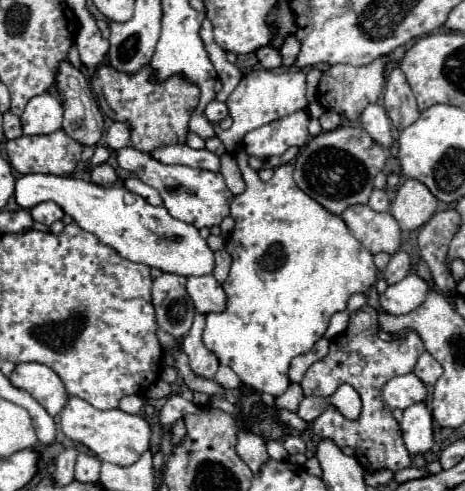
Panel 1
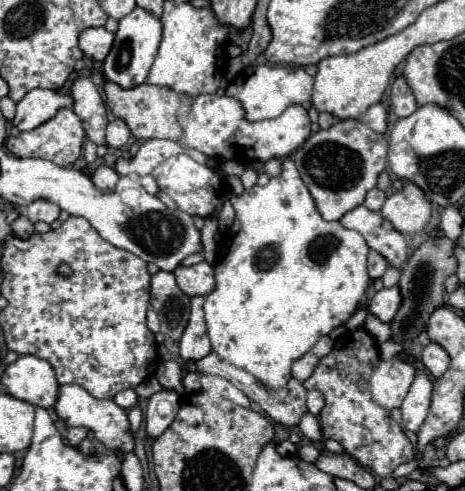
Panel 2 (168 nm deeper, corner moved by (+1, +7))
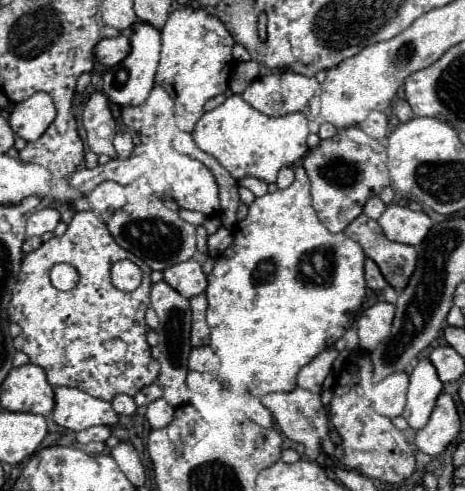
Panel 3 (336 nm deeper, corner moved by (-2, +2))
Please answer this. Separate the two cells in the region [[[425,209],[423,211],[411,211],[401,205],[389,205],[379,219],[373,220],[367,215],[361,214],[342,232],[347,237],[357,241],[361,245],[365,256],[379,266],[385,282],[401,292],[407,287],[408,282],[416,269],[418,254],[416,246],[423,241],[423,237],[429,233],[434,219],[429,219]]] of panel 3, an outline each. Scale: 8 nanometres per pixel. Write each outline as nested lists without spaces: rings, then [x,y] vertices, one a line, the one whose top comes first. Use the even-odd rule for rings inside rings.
[[[389,205],[377,220],[385,238],[394,243],[419,246],[423,237],[429,233],[434,219],[429,219],[425,209],[411,211],[401,205]]]
[[[364,214],[357,216],[352,223],[347,225],[347,228],[342,233],[361,245],[366,258],[371,259],[379,266],[388,286],[394,287],[398,292],[403,291],[403,289],[407,287],[408,282],[413,276],[413,272],[416,269],[418,260],[417,250],[414,246],[389,241],[389,239],[385,238],[377,220],[373,220]]]

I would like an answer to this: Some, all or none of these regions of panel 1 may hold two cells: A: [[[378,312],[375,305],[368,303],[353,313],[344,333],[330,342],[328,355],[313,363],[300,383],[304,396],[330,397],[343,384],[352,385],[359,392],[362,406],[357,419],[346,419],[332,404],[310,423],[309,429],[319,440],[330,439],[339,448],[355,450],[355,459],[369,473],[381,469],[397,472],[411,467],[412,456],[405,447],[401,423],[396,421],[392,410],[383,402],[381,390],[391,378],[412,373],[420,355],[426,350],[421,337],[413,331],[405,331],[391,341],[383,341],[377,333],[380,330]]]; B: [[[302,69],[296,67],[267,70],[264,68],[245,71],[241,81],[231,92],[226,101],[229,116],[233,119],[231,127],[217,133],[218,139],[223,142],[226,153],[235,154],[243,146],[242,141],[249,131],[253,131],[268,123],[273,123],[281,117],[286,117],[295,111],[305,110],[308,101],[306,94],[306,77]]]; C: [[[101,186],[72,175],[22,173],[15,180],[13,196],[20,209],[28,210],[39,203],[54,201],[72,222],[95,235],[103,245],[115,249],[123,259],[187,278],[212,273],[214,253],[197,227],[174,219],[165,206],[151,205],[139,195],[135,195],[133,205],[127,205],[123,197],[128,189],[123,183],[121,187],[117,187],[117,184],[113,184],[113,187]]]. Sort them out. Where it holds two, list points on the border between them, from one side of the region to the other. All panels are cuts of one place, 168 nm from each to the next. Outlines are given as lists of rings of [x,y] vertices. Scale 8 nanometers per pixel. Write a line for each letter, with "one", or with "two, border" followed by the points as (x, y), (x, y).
A: one
B: one
C: one

